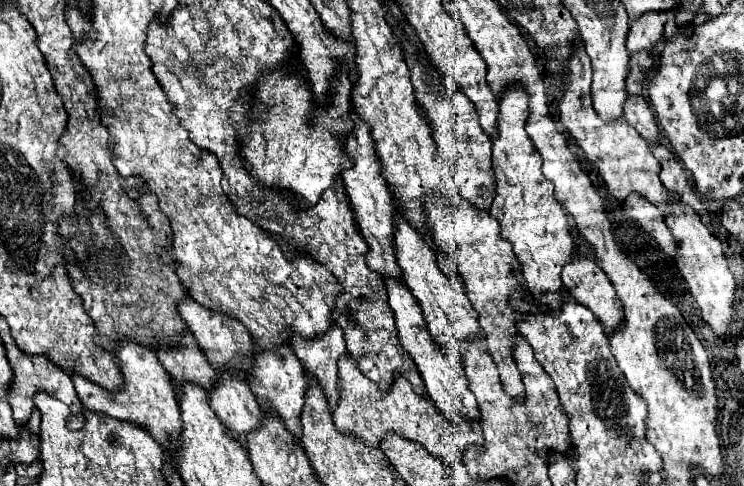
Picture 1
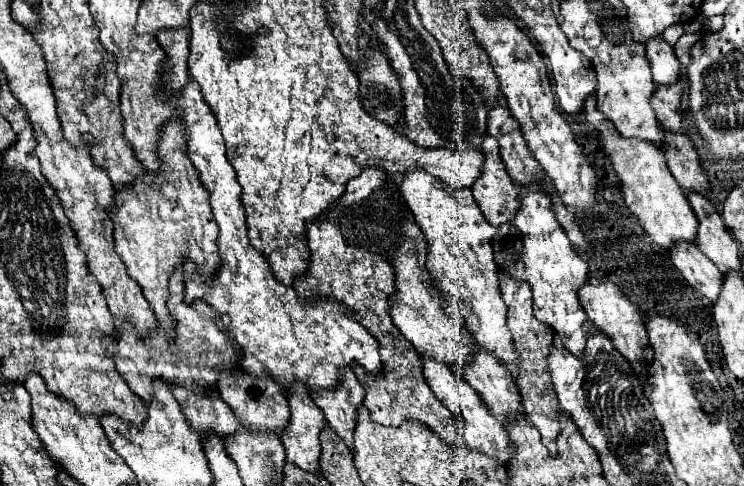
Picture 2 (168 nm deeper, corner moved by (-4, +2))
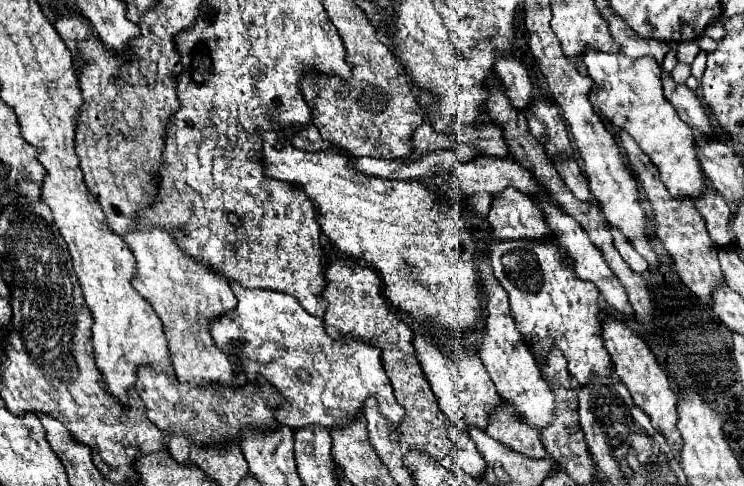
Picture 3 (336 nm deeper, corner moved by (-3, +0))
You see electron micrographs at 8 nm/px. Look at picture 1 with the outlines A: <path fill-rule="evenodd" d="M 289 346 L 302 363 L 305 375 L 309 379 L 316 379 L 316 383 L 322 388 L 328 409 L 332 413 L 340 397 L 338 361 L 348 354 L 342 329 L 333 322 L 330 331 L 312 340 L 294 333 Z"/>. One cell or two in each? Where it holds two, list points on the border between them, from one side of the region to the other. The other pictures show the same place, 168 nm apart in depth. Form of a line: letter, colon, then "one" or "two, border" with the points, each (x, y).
A: one

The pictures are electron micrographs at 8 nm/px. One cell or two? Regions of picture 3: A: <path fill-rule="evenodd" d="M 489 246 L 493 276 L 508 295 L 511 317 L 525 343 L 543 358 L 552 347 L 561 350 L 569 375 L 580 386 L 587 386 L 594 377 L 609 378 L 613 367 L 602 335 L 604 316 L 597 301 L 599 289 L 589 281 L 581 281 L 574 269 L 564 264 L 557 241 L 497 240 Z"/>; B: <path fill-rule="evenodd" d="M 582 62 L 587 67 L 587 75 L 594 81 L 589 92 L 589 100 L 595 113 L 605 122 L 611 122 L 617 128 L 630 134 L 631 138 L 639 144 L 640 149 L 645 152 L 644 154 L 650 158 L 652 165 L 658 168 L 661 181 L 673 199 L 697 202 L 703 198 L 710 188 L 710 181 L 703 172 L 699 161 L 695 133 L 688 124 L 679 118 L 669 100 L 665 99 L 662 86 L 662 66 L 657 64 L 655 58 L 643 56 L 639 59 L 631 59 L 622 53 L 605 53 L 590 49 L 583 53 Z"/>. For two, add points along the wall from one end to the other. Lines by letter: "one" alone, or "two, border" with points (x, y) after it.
A: one
B: one

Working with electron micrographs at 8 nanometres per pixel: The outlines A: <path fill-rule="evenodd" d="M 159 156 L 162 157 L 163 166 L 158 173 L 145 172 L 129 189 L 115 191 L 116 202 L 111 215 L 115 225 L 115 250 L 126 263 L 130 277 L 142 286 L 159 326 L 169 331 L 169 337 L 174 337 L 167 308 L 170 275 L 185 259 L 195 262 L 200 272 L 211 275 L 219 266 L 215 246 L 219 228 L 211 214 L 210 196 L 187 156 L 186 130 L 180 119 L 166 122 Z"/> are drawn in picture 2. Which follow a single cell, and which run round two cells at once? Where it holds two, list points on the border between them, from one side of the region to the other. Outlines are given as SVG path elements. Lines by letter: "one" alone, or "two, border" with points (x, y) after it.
A: one

